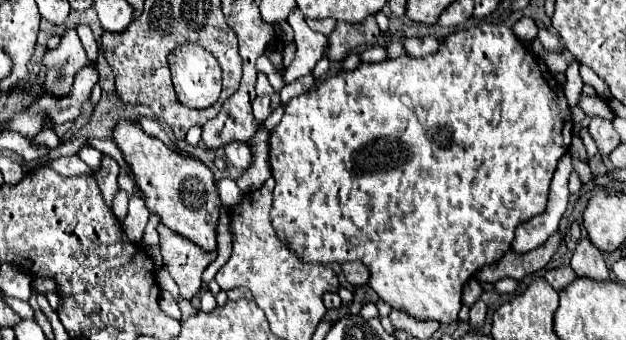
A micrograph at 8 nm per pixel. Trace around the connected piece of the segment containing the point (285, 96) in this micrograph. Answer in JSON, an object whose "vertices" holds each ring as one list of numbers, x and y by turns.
{"vertices":[[300,78,300,80,296,80,296,82,286,84,286,86,280,90,280,100,282,100,282,104,286,104,290,98,294,98,294,96,298,96,298,94,304,94,304,92,306,92,304,78]]}

